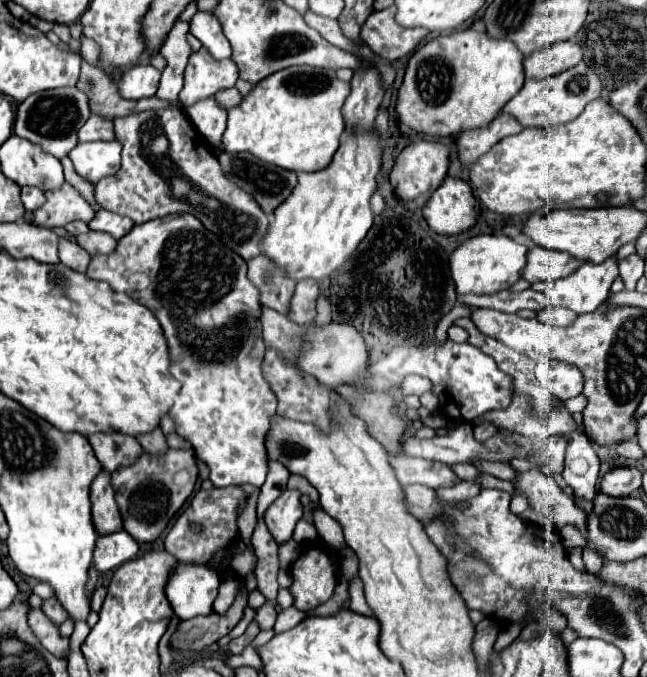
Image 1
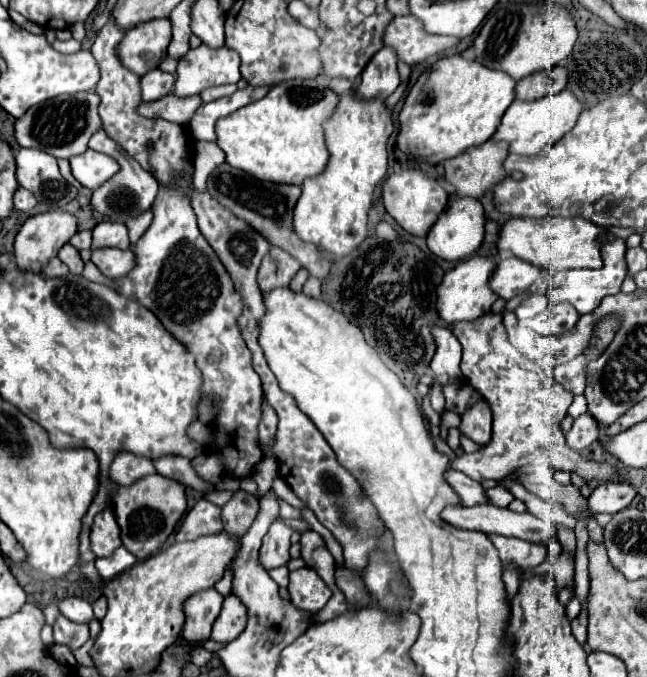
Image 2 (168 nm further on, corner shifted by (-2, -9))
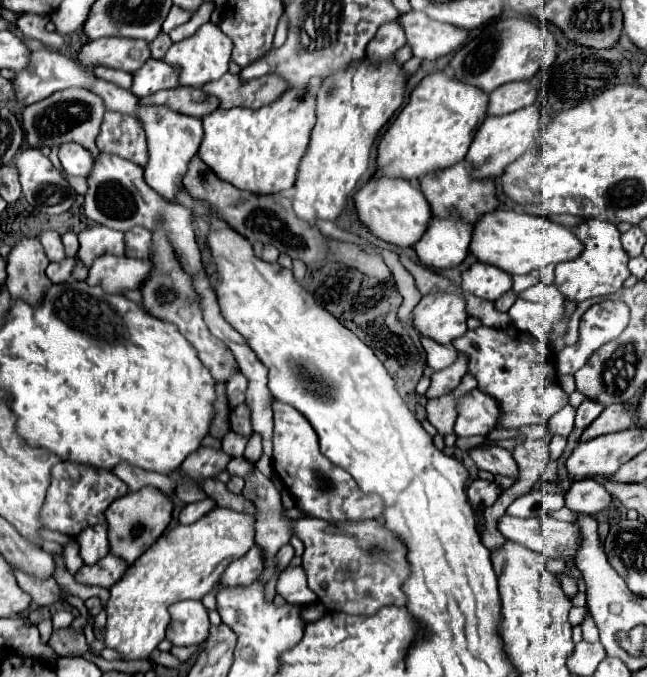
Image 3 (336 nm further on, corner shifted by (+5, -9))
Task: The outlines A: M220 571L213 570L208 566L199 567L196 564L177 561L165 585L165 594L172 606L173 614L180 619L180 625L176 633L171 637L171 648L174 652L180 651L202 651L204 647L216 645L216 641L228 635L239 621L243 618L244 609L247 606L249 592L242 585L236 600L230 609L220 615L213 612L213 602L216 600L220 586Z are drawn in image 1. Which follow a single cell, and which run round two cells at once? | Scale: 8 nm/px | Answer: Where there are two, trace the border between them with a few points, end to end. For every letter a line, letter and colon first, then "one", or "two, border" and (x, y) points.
A: two, border (212, 612), (196, 616), (180, 620)

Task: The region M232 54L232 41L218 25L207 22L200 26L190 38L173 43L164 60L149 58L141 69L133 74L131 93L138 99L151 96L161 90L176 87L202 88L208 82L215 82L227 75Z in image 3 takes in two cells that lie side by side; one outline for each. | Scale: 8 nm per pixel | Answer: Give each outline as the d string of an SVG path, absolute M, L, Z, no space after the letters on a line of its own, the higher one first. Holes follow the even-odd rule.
M207 22L200 26L190 38L173 43L164 56L166 65L178 75L178 87L202 88L208 82L215 82L227 75L232 54L232 41L218 25Z
M149 58L141 69L134 72L132 82L130 91L140 99L178 87L178 75L164 60Z

